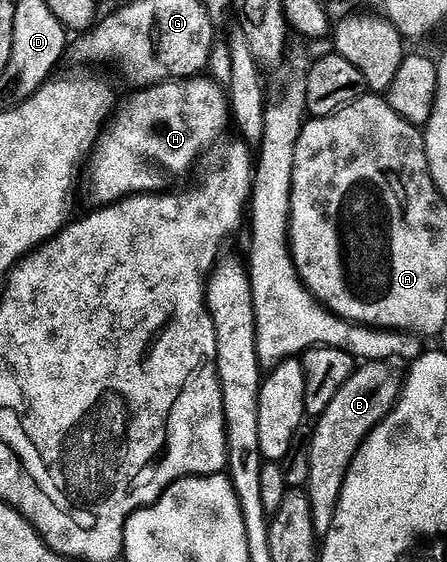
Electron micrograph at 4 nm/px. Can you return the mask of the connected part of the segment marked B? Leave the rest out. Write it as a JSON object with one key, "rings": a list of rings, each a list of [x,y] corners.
{"rings":[[[369,361],[361,364],[353,372],[352,376],[344,382],[342,389],[335,394],[328,408],[315,420],[316,428],[311,428],[310,477],[306,484],[306,490],[317,536],[323,537],[327,535],[328,530],[332,527],[332,522],[338,509],[338,501],[342,497],[342,489],[348,476],[348,470],[354,461],[354,457],[360,452],[360,446],[368,440],[370,432],[387,415],[392,414],[392,410],[400,398],[400,392],[403,390],[403,380],[392,366],[394,365],[385,361]]]}

